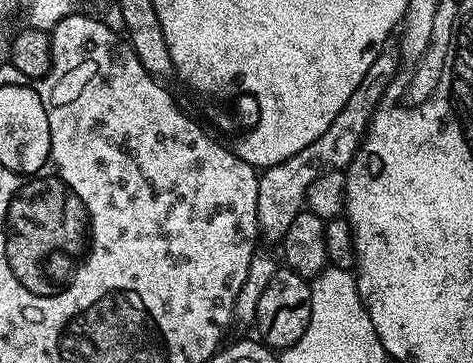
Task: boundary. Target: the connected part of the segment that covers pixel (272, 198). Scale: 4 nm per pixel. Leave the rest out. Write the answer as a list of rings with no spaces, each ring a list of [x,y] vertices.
[[[391,47],[383,48],[379,53],[376,63],[368,67],[368,75],[352,91],[352,99],[344,103],[344,111],[336,115],[332,127],[316,139],[316,143],[308,143],[304,151],[296,151],[292,159],[284,159],[284,163],[276,163],[272,167],[261,170],[258,179],[258,194],[256,195],[256,215],[258,216],[258,228],[261,236],[274,243],[281,242],[283,235],[288,231],[292,219],[296,219],[298,213],[303,212],[306,192],[308,187],[327,169],[345,170],[350,160],[356,155],[356,151],[366,138],[366,129],[370,125],[370,117],[377,107],[379,99],[390,86],[390,80],[400,68],[400,53]]]

